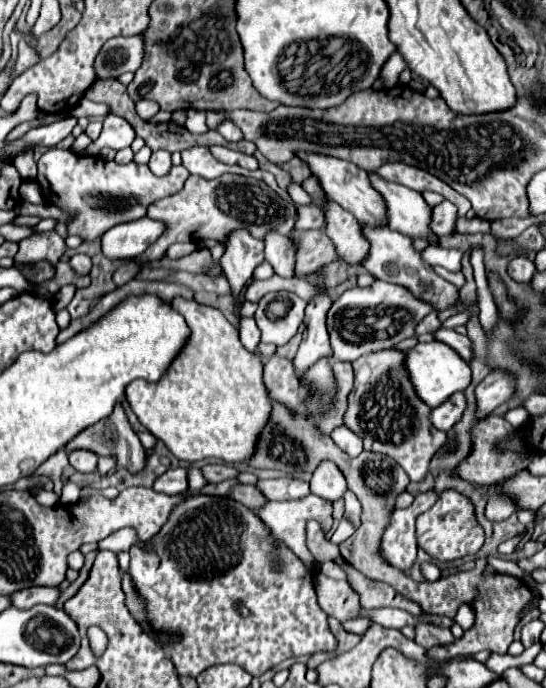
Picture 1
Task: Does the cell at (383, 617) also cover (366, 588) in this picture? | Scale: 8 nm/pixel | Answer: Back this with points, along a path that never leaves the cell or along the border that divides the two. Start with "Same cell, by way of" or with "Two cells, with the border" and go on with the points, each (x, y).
Two cells, with the border (364, 610), (375, 610), (378, 608), (397, 608), (400, 610), (408, 611), (409, 613), (411, 613), (411, 615), (414, 615), (419, 619)

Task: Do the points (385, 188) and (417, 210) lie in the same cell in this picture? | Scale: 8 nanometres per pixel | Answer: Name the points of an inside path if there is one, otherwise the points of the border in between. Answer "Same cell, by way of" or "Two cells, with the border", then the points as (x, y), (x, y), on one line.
Same cell, by way of (411, 210)

